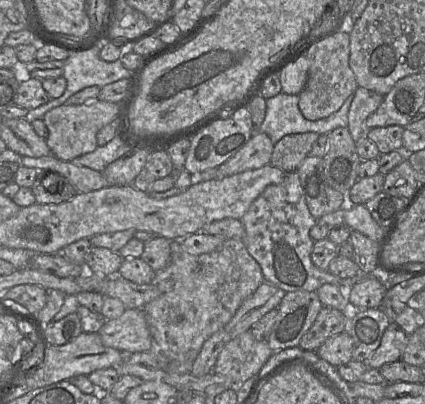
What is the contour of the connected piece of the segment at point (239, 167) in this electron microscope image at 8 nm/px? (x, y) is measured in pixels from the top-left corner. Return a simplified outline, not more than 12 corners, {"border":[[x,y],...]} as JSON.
{"border":[[255,131],[218,178],[270,164],[274,144]]}

